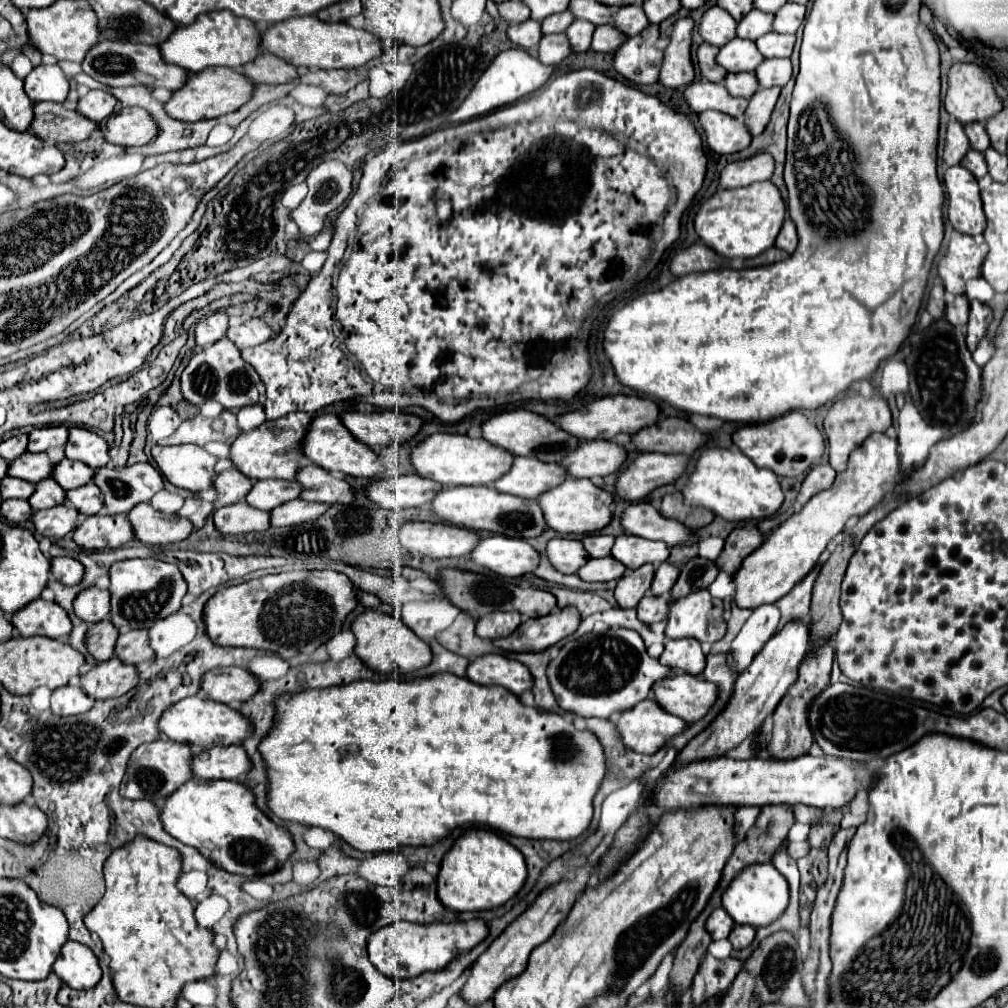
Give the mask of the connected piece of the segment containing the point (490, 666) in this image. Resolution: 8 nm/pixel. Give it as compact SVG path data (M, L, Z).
M497 653L481 655L471 661L467 667L467 677L479 685L501 685L515 695L533 687L533 677L523 663Z

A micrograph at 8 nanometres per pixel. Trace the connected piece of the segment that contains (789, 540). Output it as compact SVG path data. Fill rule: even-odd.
M873 433L859 449L851 453L847 471L837 475L831 489L811 497L799 513L791 515L785 523L771 531L767 541L743 561L741 569L735 573L735 603L745 609L757 609L759 605L775 603L787 595L813 569L829 541L843 531L847 519L869 513L901 477L903 473L899 469L897 439L885 433Z

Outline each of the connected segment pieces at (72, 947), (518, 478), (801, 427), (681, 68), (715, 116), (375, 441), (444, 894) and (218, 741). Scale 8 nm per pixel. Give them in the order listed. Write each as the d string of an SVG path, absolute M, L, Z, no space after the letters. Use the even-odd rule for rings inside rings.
M67 941L63 945L53 971L65 985L77 991L87 991L95 987L103 975L99 959L93 955L93 951L87 945L75 941Z
M515 457L507 475L495 481L495 489L525 499L537 499L539 493L553 489L569 479L569 473L555 463L543 463L529 457Z
M789 411L767 423L745 425L733 433L733 443L743 455L747 455L757 467L767 467L779 477L799 477L811 469L825 451L825 439L821 431L799 411Z
M691 17L679 19L669 37L669 47L665 49L661 79L659 83L665 87L683 87L695 79L695 67L691 61L691 31L695 21Z
M703 111L699 115L699 121L705 129L709 147L719 155L737 153L751 143L751 133L747 125L743 125L743 121L735 117L727 117L719 111Z
M395 411L345 413L341 421L353 437L369 447L401 447L409 443L423 425L419 417Z
M469 829L461 833L453 847L443 855L439 865L437 897L439 901L455 911L483 911L493 909L509 901L523 887L527 867L523 855L501 835L489 829Z
M195 695L165 709L163 717L159 717L159 731L167 735L171 741L189 743L199 749L209 749L215 745L239 745L243 739L247 739L247 735L253 729L251 723L239 711L223 703L201 699L199 695Z

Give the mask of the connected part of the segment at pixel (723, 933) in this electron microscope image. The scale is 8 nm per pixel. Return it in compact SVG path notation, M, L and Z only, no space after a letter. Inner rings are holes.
M715 909L709 917L707 917L707 923L705 923L705 929L709 931L709 935L717 941L717 939L727 939L727 935L731 933L731 927L733 927L733 919L727 915L725 909Z

